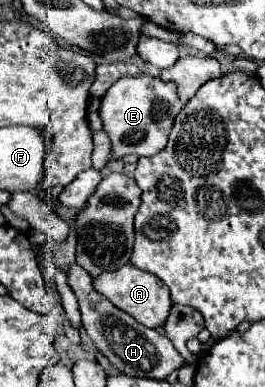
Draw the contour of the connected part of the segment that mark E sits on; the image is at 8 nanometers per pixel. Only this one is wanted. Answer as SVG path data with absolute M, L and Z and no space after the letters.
M147 74L117 80L103 96L99 108L103 128L113 144L113 158L123 158L125 154L157 154L161 148L165 148L173 120L183 106L185 104L179 100L175 82L163 82L161 78Z

